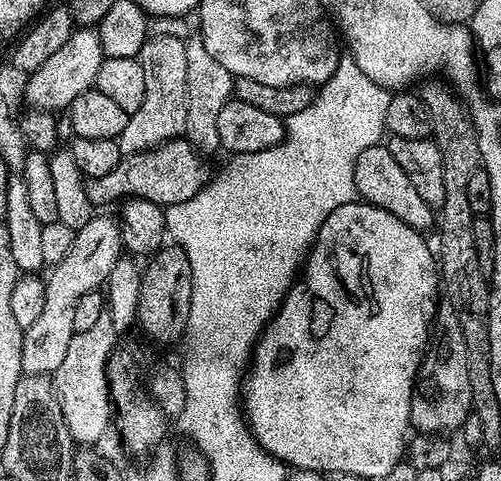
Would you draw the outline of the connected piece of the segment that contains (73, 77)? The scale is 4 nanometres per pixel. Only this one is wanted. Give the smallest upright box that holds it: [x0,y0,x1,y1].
[24,29,105,111]

